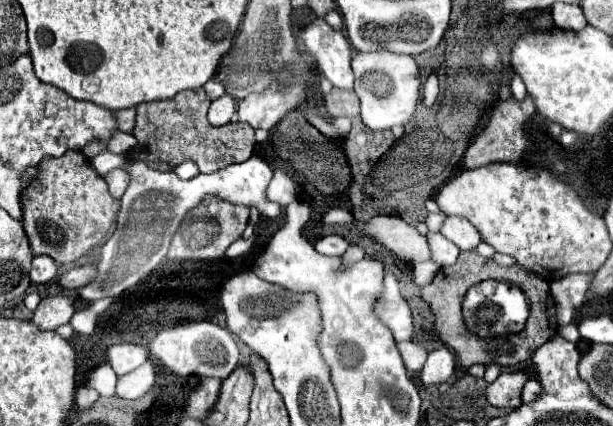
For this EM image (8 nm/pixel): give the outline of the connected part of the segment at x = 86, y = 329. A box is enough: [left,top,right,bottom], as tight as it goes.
[69,306,97,336]

